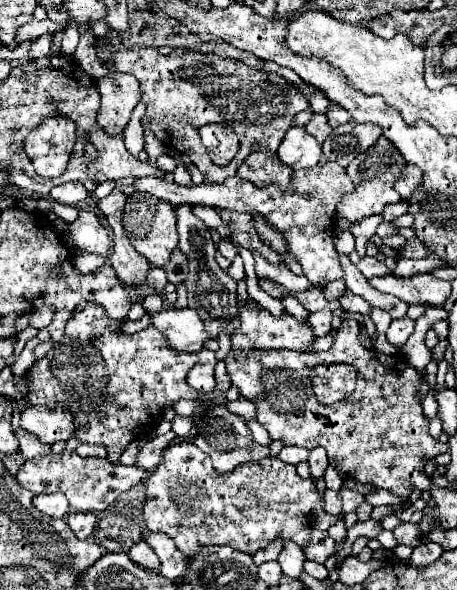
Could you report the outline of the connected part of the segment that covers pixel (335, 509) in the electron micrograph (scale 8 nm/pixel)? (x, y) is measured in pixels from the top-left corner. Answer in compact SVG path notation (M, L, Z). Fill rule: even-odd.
M325 490L325 512L331 516L341 516L341 494L335 490Z

